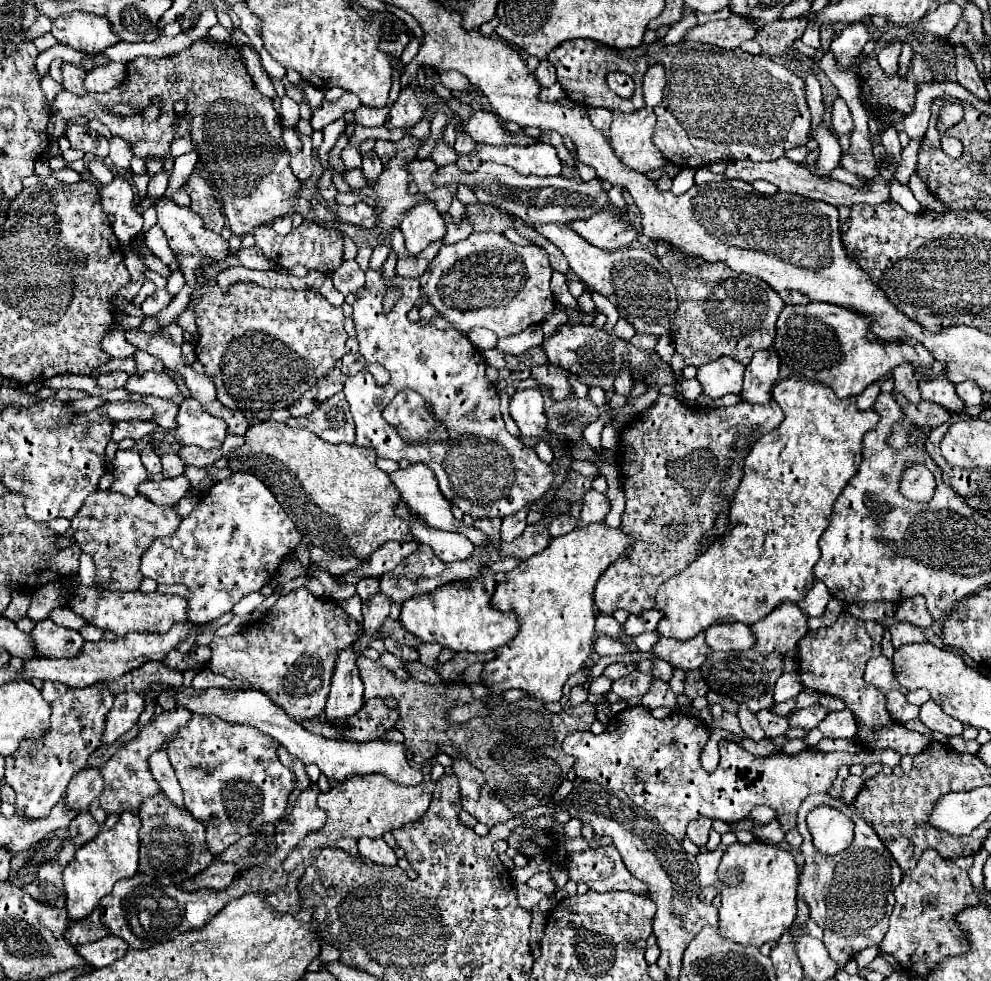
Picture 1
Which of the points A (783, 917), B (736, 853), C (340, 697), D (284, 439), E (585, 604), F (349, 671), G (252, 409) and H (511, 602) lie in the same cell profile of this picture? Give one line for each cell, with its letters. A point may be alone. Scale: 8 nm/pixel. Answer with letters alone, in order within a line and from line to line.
A B
C F
D
E H
G

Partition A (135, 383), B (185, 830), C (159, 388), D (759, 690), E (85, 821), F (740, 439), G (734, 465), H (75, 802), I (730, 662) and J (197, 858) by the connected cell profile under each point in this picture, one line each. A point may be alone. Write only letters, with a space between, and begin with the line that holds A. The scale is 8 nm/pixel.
A C
B J
D I
E
F G
H

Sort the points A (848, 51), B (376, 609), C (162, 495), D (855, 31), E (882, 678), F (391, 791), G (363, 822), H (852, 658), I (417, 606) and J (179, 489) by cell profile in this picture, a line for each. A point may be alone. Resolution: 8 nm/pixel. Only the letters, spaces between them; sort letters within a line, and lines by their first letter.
A D
B
C J
E
F G
H
I

